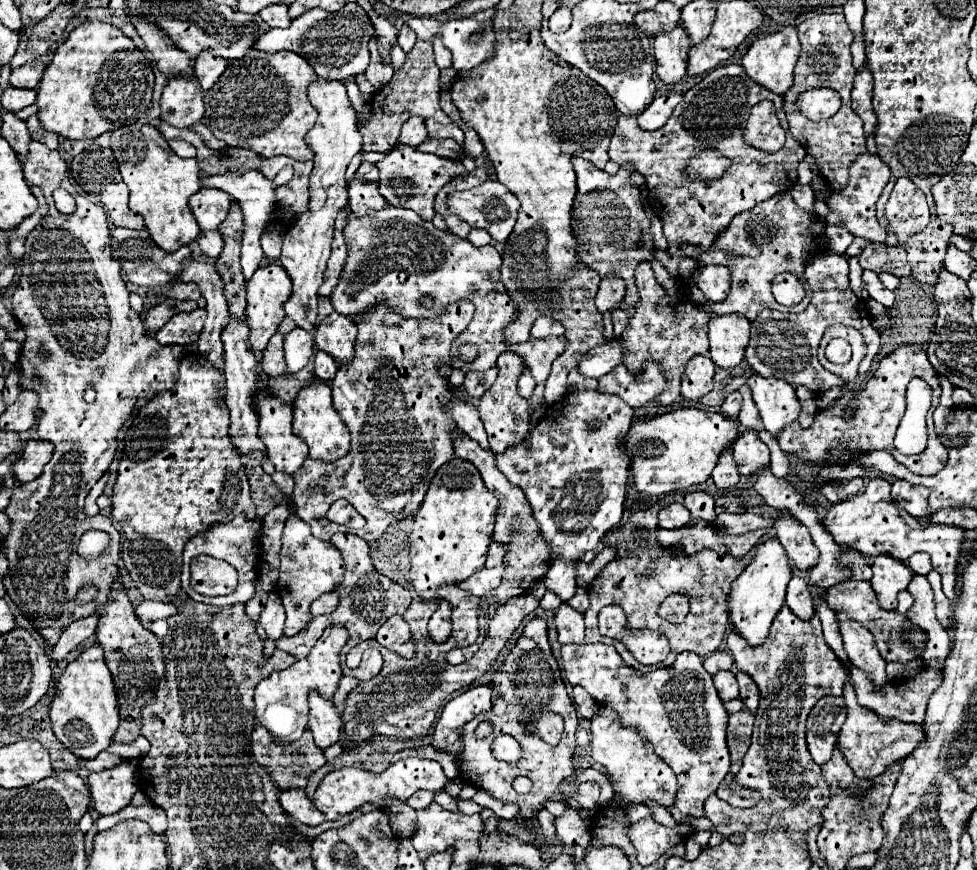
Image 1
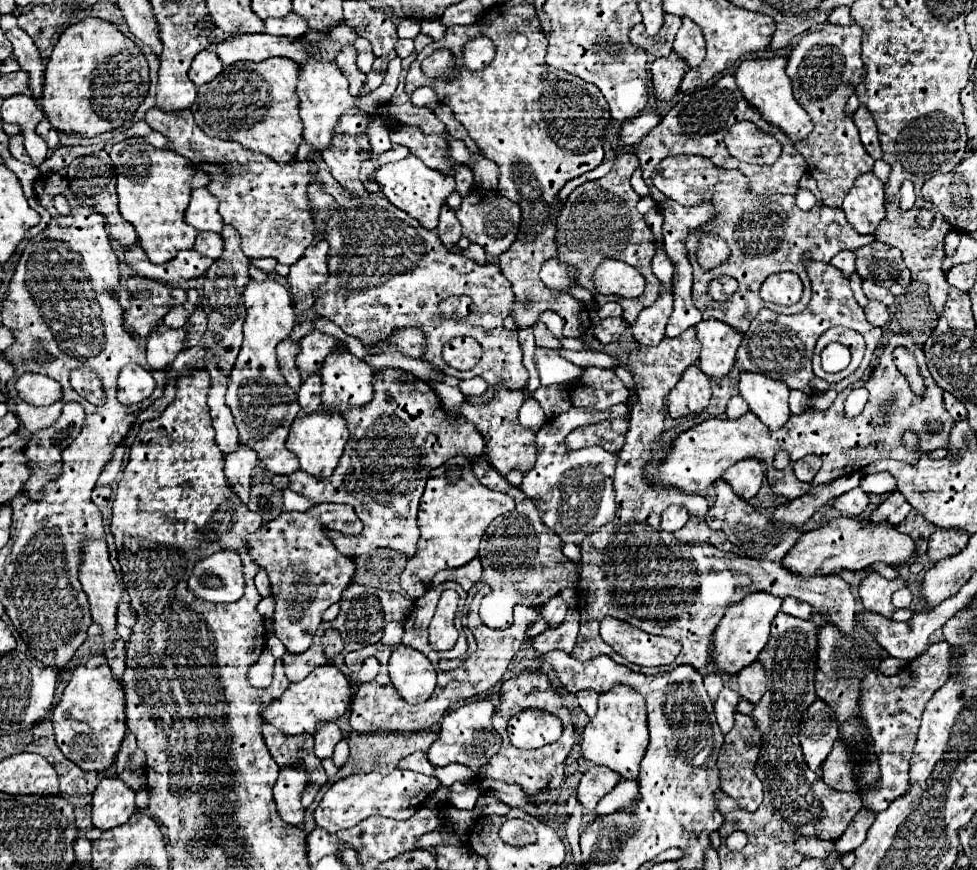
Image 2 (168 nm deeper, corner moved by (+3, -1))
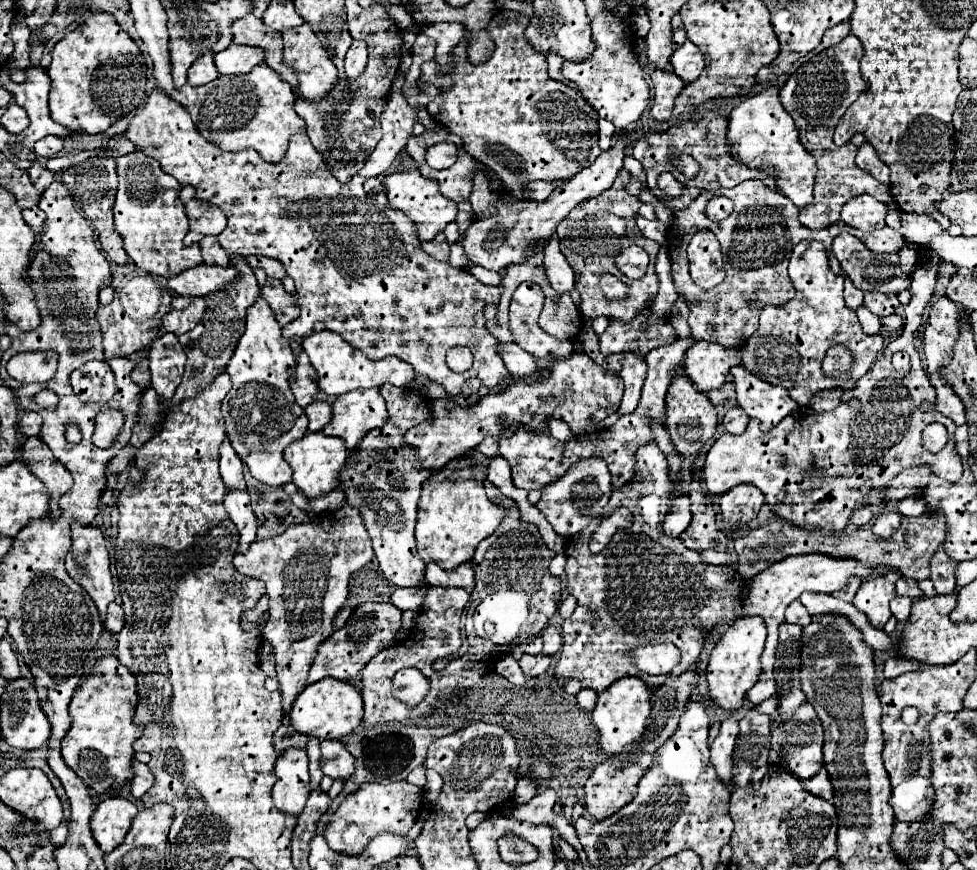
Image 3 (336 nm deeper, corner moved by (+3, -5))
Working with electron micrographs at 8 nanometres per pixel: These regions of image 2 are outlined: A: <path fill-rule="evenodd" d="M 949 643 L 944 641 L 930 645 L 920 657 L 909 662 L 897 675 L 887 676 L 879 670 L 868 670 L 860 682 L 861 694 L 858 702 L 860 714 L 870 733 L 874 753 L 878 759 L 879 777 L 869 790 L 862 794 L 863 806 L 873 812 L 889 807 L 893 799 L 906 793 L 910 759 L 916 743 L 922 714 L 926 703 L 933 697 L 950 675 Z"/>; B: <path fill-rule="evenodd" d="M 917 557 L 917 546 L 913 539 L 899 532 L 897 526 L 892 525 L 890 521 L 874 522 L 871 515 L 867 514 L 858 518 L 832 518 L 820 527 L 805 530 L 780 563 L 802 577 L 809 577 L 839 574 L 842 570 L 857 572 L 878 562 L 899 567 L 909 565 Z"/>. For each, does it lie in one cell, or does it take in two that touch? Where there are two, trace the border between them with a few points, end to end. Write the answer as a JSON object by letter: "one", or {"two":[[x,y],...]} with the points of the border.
{"A":"one","B":"one"}

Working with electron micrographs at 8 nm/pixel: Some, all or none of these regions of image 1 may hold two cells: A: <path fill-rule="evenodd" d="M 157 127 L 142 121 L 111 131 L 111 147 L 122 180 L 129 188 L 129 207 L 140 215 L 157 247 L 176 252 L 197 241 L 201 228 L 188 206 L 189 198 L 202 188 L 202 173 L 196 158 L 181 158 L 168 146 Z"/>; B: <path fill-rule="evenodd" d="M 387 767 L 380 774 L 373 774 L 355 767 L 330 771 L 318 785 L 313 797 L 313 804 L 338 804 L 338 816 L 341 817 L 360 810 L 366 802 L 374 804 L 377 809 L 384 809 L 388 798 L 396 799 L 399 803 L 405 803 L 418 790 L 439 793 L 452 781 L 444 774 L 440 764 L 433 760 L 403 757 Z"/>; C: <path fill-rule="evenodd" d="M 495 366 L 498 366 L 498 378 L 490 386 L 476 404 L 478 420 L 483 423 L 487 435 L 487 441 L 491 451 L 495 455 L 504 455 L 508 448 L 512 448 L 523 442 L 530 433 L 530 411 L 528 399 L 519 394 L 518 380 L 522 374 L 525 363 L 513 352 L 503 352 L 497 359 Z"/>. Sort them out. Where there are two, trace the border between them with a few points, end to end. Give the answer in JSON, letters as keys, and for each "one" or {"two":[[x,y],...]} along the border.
{"A":"one","B":"one","C":"one"}

